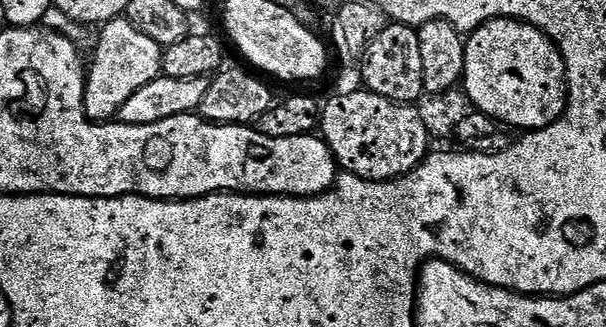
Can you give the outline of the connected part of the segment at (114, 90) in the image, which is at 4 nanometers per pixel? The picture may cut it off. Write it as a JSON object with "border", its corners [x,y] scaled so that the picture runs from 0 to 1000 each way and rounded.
{"border":[[[206,52],[182,58],[167,73],[162,135],[155,144],[155,183],[147,183],[142,220],[142,281],[135,318],[150,379],[168,382],[186,367],[205,309],[238,260],[267,229],[269,144],[251,113],[231,101]]]}

